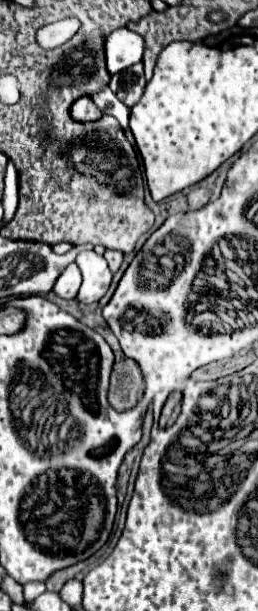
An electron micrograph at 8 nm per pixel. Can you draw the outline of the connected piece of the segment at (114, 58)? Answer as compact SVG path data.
M119 28L117 32L111 32L105 38L107 70L111 74L117 74L141 62L143 50L145 50L145 40L137 32L131 32L129 28Z

